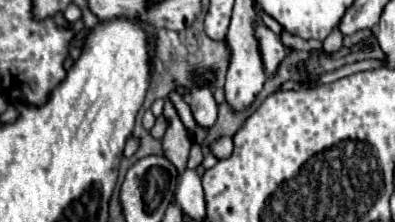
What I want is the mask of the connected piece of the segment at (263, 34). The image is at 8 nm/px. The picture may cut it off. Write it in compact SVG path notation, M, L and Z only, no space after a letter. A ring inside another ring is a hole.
M256 23L256 35L260 41L260 51L262 51L262 59L264 59L264 69L266 75L274 75L278 63L286 57L288 49L280 43L278 35L274 35L266 25Z

